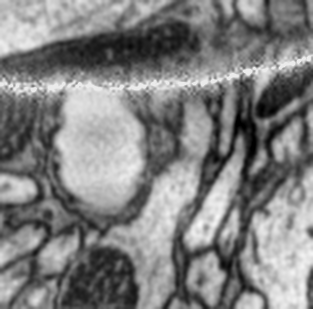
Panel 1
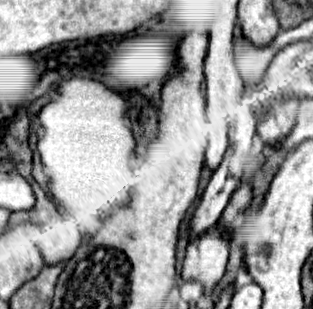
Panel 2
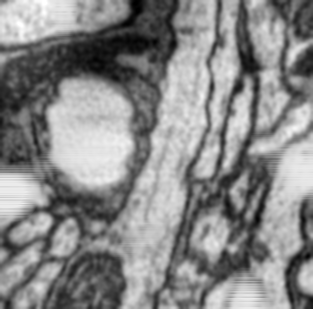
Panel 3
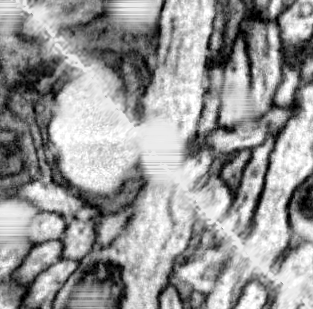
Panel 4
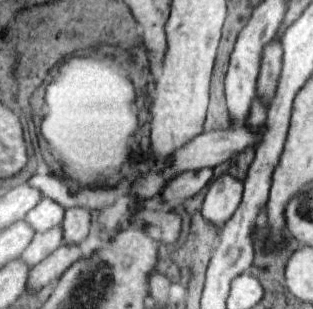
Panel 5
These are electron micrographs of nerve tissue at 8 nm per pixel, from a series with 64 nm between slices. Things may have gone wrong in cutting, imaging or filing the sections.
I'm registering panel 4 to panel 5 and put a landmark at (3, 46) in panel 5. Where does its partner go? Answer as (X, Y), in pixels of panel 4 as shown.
(9, 52)

